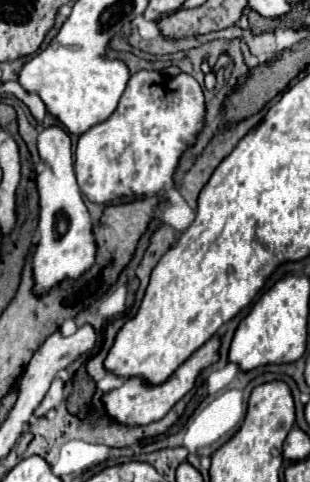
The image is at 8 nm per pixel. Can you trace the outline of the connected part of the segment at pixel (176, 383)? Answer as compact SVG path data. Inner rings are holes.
M216 334L216 336L210 338L200 350L196 350L196 352L172 374L172 378L170 378L168 382L164 382L164 384L160 384L160 386L146 386L140 378L130 378L130 380L128 380L126 384L122 384L120 388L114 388L114 390L106 392L106 394L102 396L102 404L104 404L106 416L108 416L112 422L122 424L122 426L144 426L144 424L150 424L150 422L156 422L156 420L164 418L166 412L168 412L182 396L186 396L186 394L194 388L194 384L196 384L198 376L202 374L202 370L204 370L206 366L212 366L212 364L218 362L218 358L220 358L220 356L218 356L218 350L220 350L220 336Z

